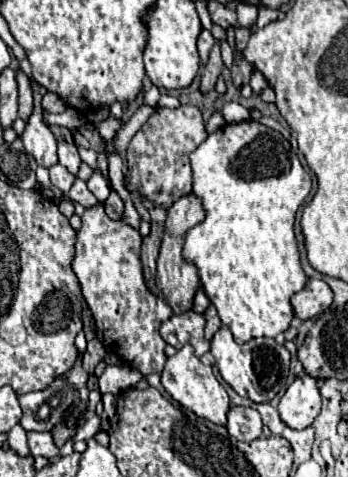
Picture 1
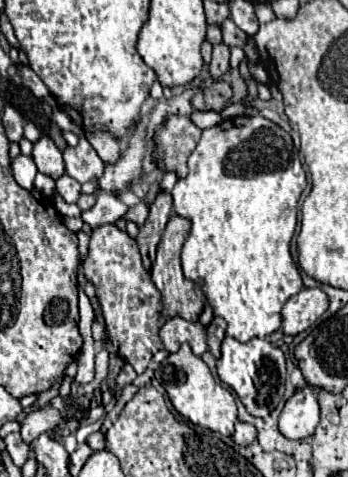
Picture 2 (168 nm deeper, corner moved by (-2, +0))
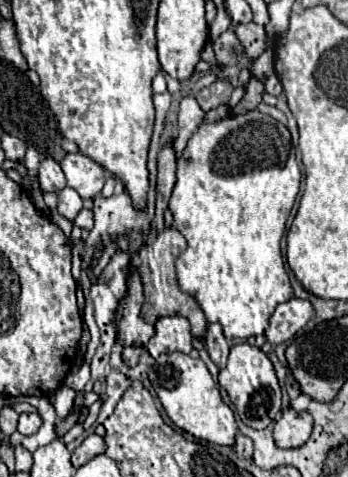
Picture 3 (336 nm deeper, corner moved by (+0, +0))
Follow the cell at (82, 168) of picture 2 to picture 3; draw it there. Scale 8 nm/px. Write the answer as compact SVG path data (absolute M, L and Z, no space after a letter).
M76 151L66 153L66 157L60 161L62 171L66 175L68 187L76 189L82 199L96 197L104 187L104 167L100 167L94 159L88 159L88 155Z

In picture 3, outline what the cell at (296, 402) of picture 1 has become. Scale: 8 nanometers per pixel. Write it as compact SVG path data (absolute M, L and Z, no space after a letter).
M292 407L286 409L274 425L274 441L282 449L300 447L308 441L312 433L312 415L308 411L294 411Z

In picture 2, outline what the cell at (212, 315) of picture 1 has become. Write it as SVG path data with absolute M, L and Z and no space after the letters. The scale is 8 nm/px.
M214 317L214 321L208 327L208 349L218 359L220 357L220 345L226 335L226 321L222 317Z

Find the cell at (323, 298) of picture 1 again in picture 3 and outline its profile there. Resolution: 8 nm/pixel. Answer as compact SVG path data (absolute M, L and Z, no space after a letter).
M290 299L280 303L270 317L270 327L266 329L266 339L272 345L288 341L298 329L302 329L314 315L314 307L308 299Z

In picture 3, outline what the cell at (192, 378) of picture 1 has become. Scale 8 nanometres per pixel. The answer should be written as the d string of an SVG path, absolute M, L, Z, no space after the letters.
M172 353L166 357L166 365L154 365L148 377L164 405L164 411L174 421L174 425L178 425L180 429L198 439L206 439L216 445L230 445L230 447L234 445L234 437L238 431L234 413L222 401L218 385L214 383L202 359L184 353Z

